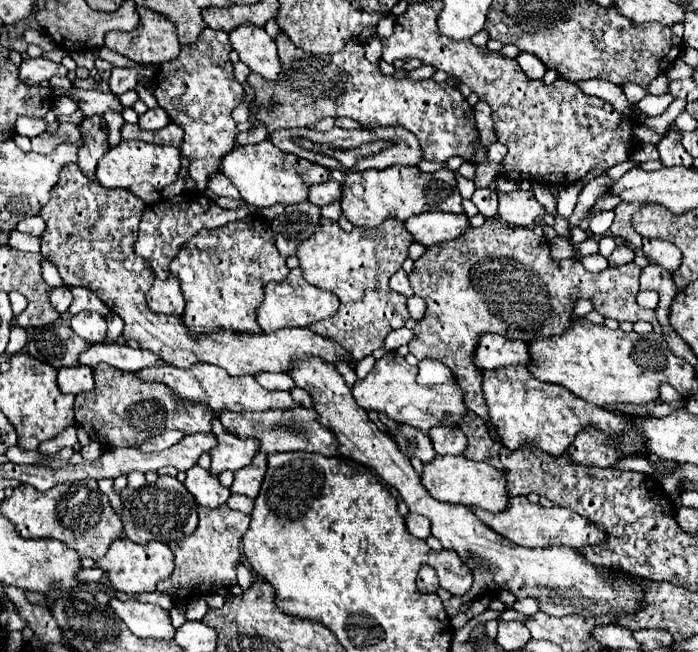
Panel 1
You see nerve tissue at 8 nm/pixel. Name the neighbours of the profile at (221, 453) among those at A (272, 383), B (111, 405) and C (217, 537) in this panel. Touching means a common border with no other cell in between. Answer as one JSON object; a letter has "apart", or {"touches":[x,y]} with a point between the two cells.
{"A":"apart","B":{"touches":[211,424]},"C":"apart"}

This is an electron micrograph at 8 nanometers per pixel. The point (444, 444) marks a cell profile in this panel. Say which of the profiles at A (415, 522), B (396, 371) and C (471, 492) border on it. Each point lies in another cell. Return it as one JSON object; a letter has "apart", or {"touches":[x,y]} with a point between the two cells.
{"A":"apart","B":{"touches":[442,426]},"C":{"touches":[449,455]}}

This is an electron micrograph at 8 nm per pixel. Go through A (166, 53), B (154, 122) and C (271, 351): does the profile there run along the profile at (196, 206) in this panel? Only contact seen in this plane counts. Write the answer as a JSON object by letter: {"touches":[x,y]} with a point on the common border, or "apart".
{"A":"apart","B":"apart","C":{"touches":[136,240]}}

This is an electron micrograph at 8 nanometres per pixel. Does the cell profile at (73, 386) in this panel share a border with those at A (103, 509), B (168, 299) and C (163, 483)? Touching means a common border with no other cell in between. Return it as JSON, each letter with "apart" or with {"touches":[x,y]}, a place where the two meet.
{"A":"apart","B":"apart","C":"apart"}

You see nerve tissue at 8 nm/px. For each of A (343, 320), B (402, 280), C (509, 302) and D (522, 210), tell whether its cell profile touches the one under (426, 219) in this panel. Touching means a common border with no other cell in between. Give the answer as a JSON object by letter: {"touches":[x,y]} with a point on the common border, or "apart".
{"A":{"touches":[407,231]},"B":"apart","C":{"touches":[449,239]},"D":"apart"}

